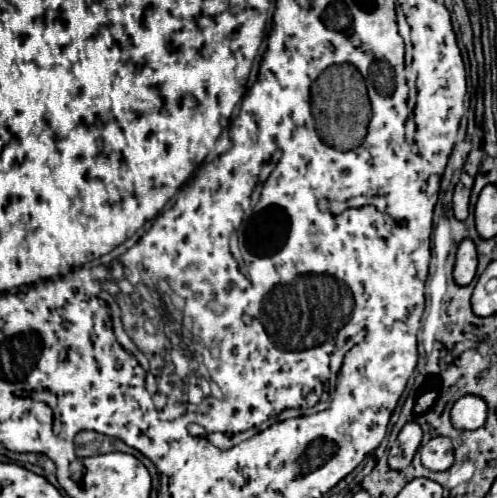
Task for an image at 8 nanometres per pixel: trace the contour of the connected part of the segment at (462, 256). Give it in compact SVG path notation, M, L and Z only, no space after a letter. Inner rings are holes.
M463 239L459 245L459 251L457 251L457 263L453 269L455 283L459 283L459 285L471 283L475 277L475 269L477 269L475 243L471 239Z

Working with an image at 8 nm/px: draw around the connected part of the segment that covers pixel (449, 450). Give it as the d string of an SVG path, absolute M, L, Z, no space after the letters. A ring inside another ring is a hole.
M433 437L427 445L419 449L421 463L431 471L447 471L453 463L453 445L449 437Z

